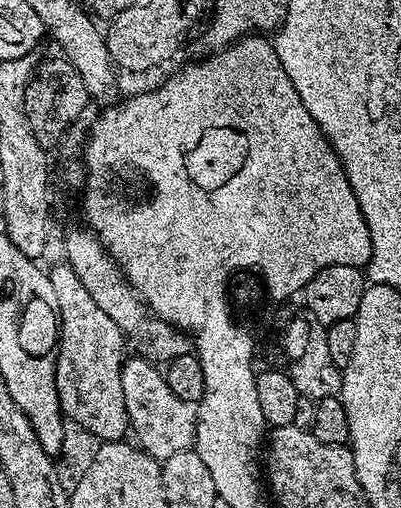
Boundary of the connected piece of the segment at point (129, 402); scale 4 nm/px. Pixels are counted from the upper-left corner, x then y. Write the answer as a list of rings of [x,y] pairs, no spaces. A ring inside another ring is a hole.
[[[141,356],[124,359],[120,372],[128,429],[138,447],[157,461],[168,460],[175,452],[194,445],[194,417],[188,405],[170,391],[162,371]]]

